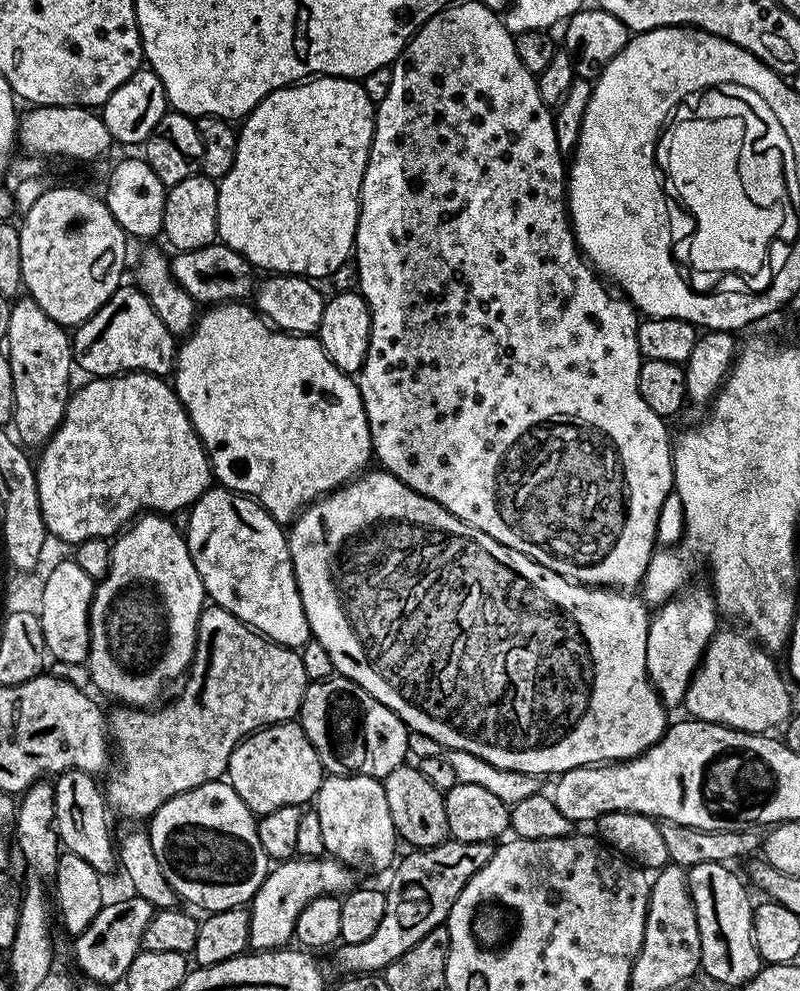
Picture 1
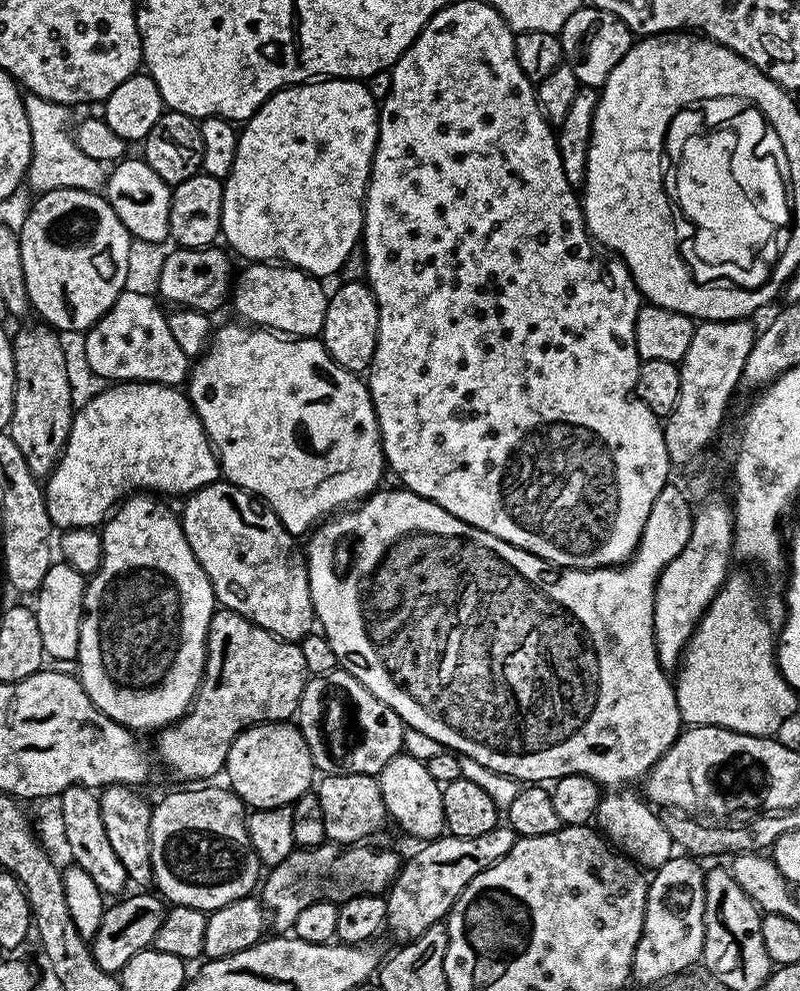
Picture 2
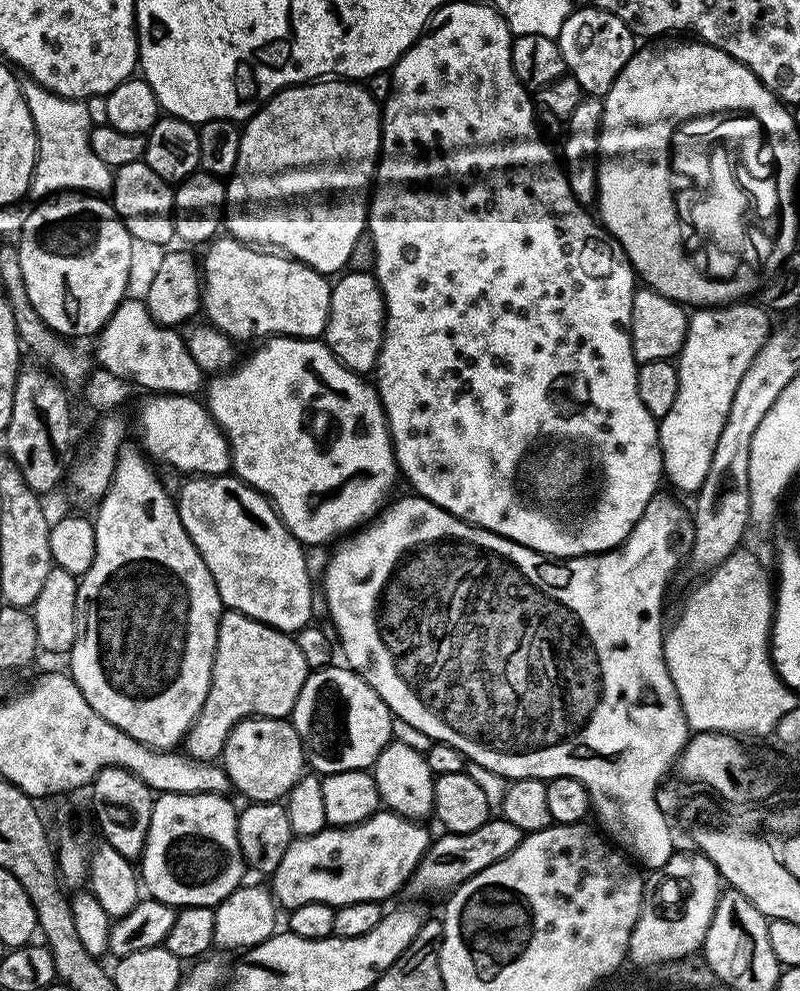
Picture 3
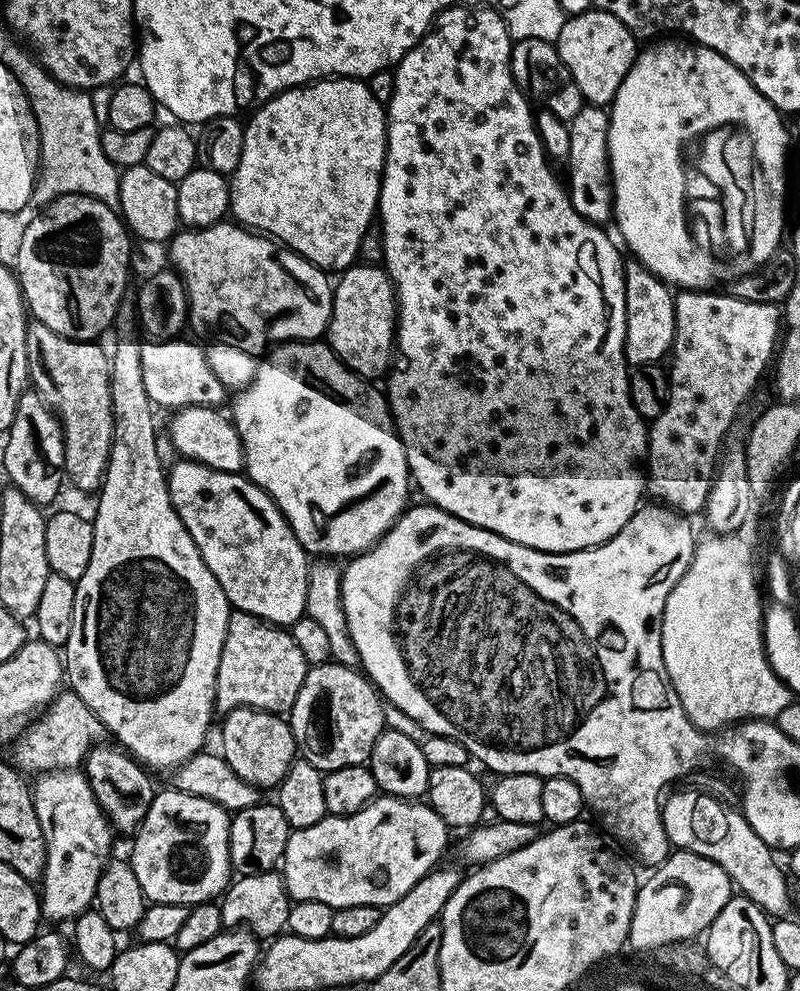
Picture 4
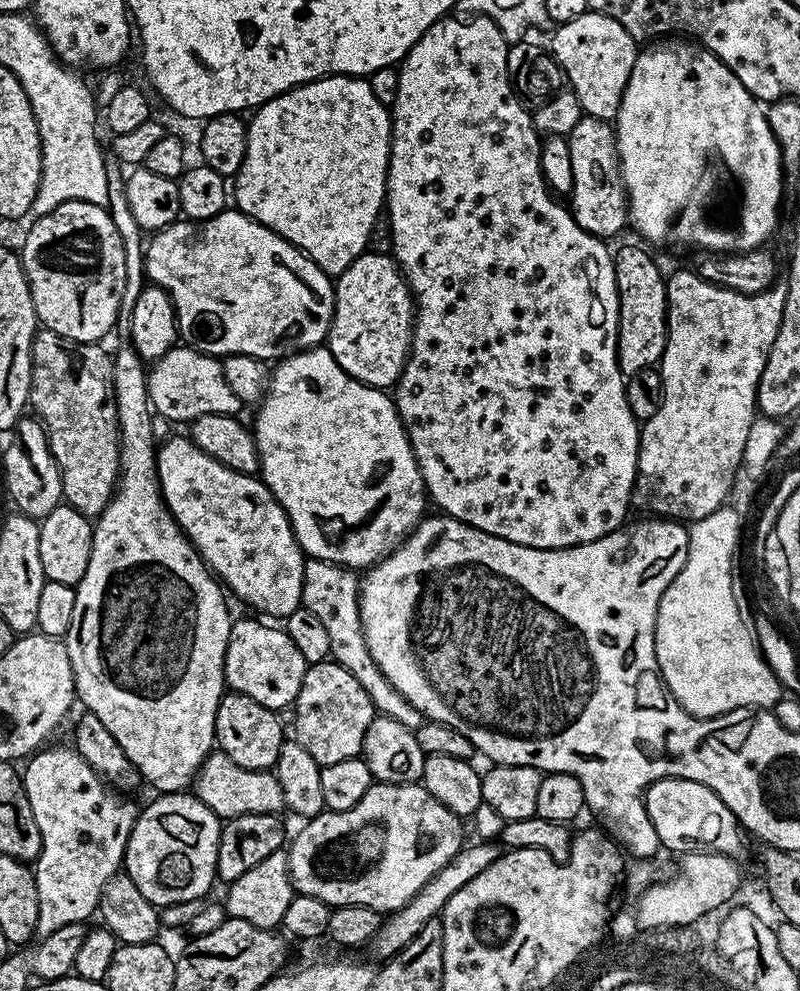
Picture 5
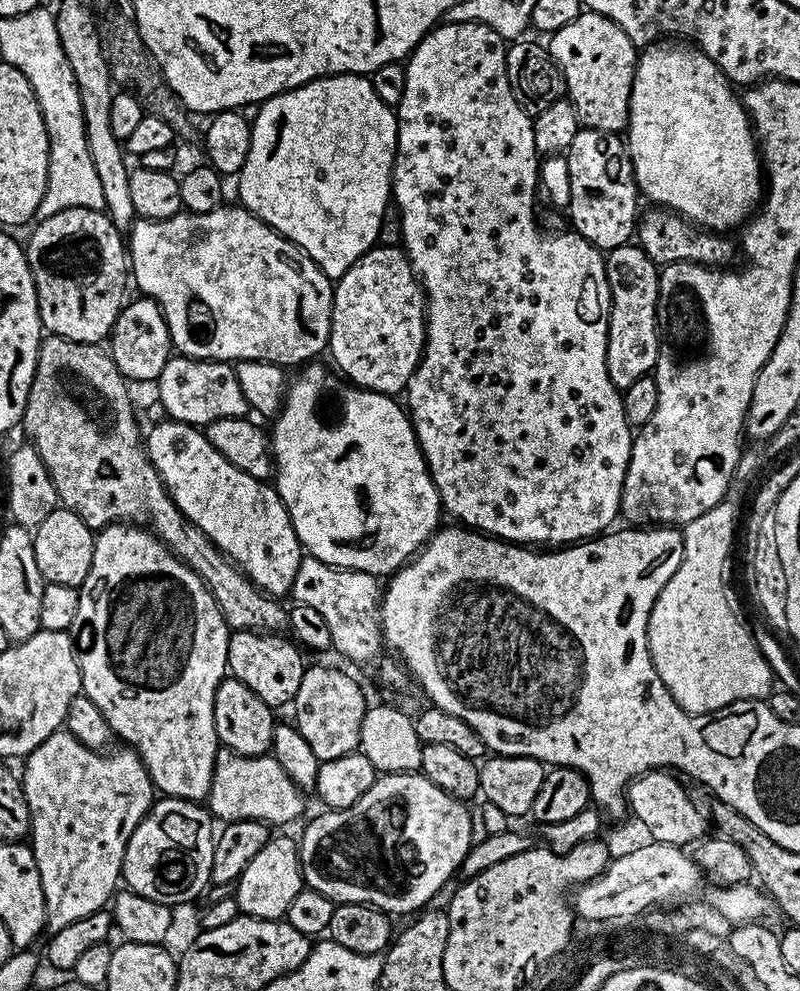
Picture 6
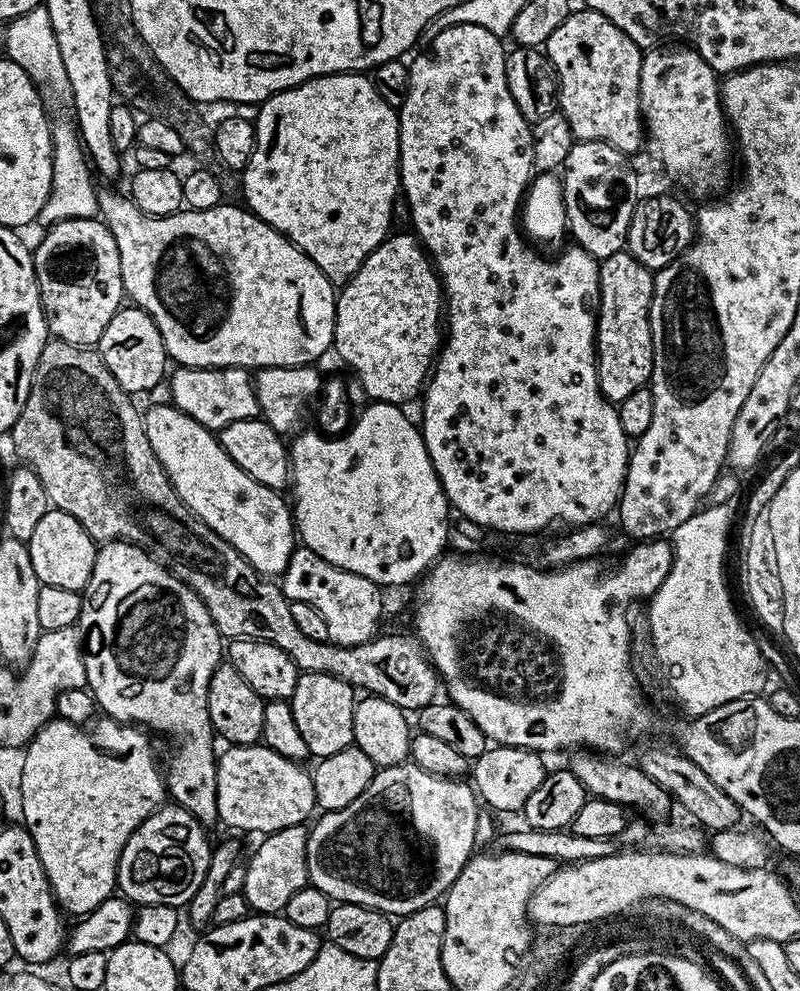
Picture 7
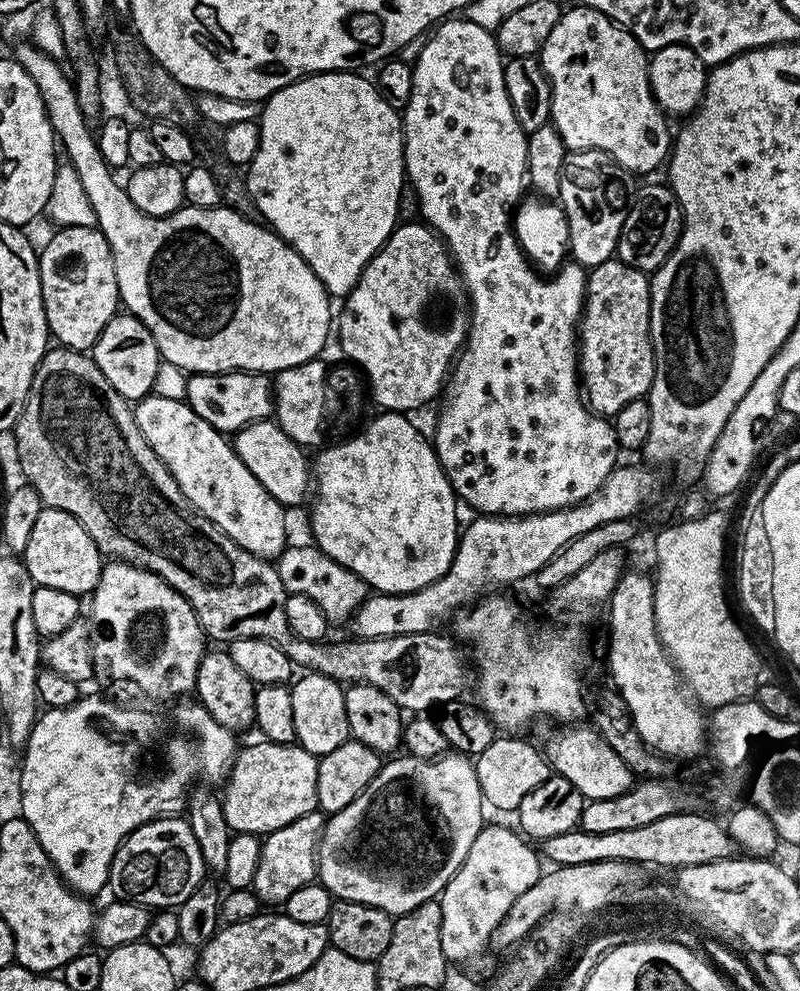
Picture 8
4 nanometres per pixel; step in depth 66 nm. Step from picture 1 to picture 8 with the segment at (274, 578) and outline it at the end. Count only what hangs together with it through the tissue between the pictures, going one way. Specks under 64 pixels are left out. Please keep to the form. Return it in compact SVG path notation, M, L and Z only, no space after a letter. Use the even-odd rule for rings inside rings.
M149 394L143 400L135 401L134 411L146 442L170 470L182 494L195 511L200 512L214 526L218 526L218 530L222 530L234 542L238 542L242 550L269 562L281 556L290 540L288 528L284 525L285 505L277 502L264 489L262 482L258 482L258 478L254 478L254 474L250 474L250 470L242 466L242 460L235 452L227 435L219 432L214 426L210 426L210 422L198 418L198 414L194 414L194 410L184 400Z

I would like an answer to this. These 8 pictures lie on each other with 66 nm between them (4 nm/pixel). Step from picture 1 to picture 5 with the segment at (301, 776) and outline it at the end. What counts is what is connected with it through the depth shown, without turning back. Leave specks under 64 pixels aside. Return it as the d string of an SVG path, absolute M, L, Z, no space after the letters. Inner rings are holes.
M229 691L220 699L216 715L216 744L219 751L234 758L234 762L246 770L267 772L275 769L278 754L286 739L284 728L276 716L279 715L273 709L254 702L254 698L243 696L241 692Z

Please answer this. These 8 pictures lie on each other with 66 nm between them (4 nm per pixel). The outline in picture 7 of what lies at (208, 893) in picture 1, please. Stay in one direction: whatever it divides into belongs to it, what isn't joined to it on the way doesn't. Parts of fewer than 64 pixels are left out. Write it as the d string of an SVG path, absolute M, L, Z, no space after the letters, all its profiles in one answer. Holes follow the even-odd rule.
M161 806L146 817L132 832L116 867L119 895L136 906L168 904L183 909L204 886L206 870L212 857L205 825L179 806Z

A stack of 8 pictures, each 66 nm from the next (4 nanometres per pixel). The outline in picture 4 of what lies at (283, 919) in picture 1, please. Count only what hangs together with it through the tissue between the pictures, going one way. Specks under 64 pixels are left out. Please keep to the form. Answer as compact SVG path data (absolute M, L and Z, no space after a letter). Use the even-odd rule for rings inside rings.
M380 794L372 799L365 808L359 808L357 812L349 816L333 816L329 814L325 816L322 822L314 822L314 826L292 829L290 838L286 842L286 854L282 861L284 889L288 891L289 897L291 897L293 901L317 900L318 902L326 902L334 909L345 908L346 906L358 906L359 904L369 904L370 906L383 910L387 908L389 904L398 902L398 898L402 898L402 894L409 892L427 872L433 871L433 869L441 863L440 855L448 848L448 835L450 835L448 824L442 822L442 818L438 818L436 811L434 811L427 802L401 800L399 796Z

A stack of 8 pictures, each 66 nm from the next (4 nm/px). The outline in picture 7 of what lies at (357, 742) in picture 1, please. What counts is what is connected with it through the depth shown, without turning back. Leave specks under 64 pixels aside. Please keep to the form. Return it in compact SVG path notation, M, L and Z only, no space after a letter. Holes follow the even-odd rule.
M305 672L297 675L290 703L294 710L294 722L298 725L298 731L302 733L302 738L313 757L323 758L330 754L338 754L338 750L353 743L357 699L352 685L330 674Z

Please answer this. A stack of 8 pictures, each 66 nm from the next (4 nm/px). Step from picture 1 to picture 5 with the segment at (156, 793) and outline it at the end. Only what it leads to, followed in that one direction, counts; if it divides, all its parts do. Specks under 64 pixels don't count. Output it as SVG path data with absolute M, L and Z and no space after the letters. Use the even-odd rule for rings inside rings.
M237 619L233 623L224 655L224 682L231 691L254 698L254 702L267 708L281 710L287 704L295 705L302 678L310 665L298 654L298 646L290 642L283 627L271 628L263 624L268 622L260 620Z

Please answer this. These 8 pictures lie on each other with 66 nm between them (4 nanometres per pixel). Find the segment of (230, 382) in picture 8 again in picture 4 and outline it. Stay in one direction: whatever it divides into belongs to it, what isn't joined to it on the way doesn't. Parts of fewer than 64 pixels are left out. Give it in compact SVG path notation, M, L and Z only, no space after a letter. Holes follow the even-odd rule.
M152 338L147 341L149 344L141 343L142 379L146 394L157 409L179 410L190 406L214 408L223 405L226 389L222 382L218 382L214 370L210 370L210 362L206 362L204 348L184 339Z

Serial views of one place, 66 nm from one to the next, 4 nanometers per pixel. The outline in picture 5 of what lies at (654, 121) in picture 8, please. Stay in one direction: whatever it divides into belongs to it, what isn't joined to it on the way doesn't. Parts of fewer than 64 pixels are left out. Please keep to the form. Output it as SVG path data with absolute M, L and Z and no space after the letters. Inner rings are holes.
M591 10L578 18L559 25L552 36L550 51L564 71L570 91L578 98L585 116L615 121L626 82L634 70L638 55L637 41L633 40L614 18Z

